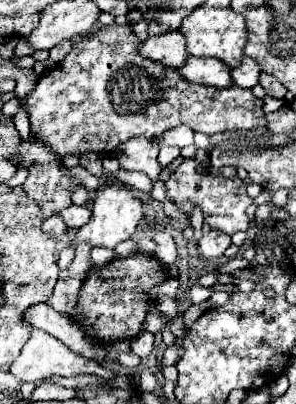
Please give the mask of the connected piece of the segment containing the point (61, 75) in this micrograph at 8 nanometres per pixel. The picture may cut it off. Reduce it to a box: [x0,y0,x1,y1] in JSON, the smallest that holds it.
[24,24,264,154]

